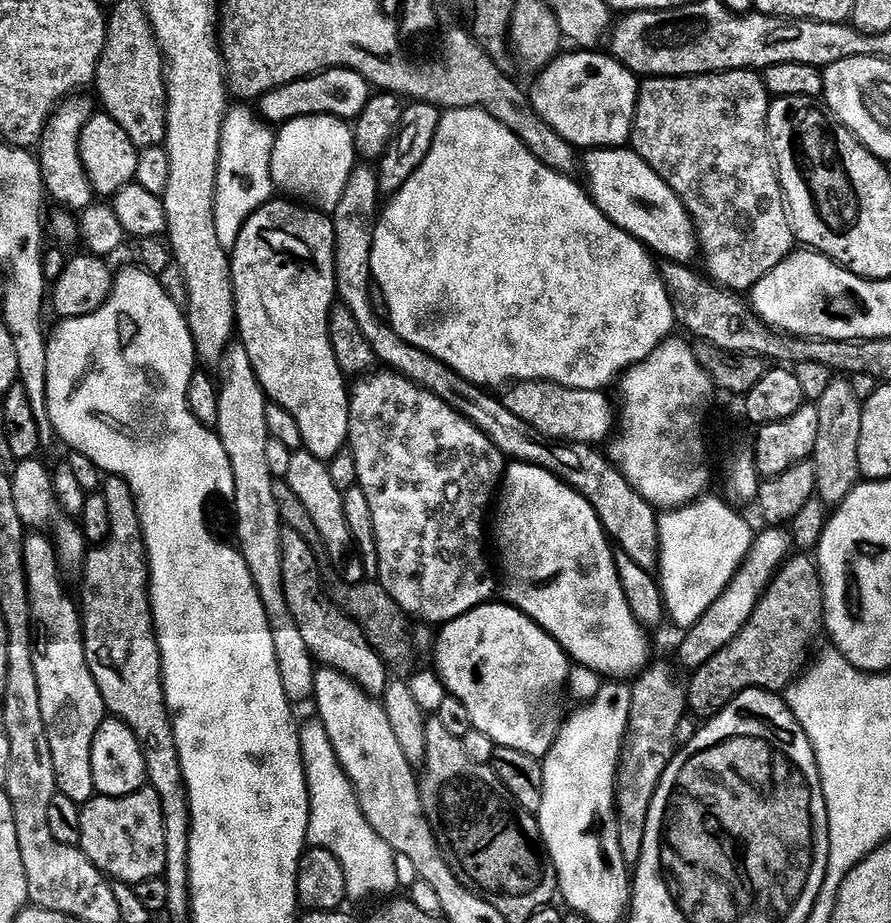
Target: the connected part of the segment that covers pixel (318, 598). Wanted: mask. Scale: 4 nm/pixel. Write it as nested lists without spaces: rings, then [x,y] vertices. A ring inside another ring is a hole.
[[[285,527],[280,529],[280,545],[282,546],[282,586],[286,594],[288,612],[292,616],[292,623],[302,634],[302,639],[306,641],[306,646],[312,652],[313,657],[321,665],[341,669],[347,675],[355,678],[369,696],[383,697],[390,679],[390,670],[384,665],[383,658],[370,646],[366,634],[356,625],[356,621],[340,607],[335,599],[331,600],[324,593],[324,580],[320,577],[320,560],[316,557],[317,549],[306,543],[302,534],[298,534],[298,530],[290,530]]]

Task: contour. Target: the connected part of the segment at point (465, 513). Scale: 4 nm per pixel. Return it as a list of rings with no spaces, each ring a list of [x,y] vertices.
[[[384,370],[357,384],[360,385],[357,388],[353,387],[350,392],[348,444],[358,462],[358,478],[360,479],[358,487],[366,494],[366,502],[370,502],[370,514],[374,522],[380,554],[378,582],[386,590],[386,594],[390,594],[390,598],[394,598],[394,602],[398,602],[398,606],[408,613],[409,617],[421,616],[422,619],[430,620],[437,626],[443,626],[449,620],[456,620],[462,614],[493,599],[492,580],[488,577],[488,560],[484,557],[484,511],[487,510],[491,500],[493,503],[501,487],[506,471],[506,457],[498,450],[498,446],[494,446],[494,442],[481,428],[474,426],[462,414],[455,412],[442,398],[413,384],[406,377],[397,375],[391,370]]]

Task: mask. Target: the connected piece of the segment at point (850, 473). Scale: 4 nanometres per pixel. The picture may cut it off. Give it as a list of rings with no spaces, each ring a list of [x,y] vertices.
[[[848,378],[829,379],[826,394],[822,394],[818,401],[820,434],[814,453],[816,469],[818,470],[816,486],[819,495],[824,497],[827,503],[832,506],[839,505],[841,500],[846,499],[861,479],[858,448],[862,438],[864,406],[861,397],[856,397],[856,388],[851,382],[853,383]]]

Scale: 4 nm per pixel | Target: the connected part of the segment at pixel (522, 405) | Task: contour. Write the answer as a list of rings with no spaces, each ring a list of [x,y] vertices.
[[[549,384],[516,386],[512,390],[502,400],[510,414],[522,418],[522,422],[534,426],[534,430],[546,434],[552,440],[600,446],[612,432],[612,404],[604,397],[603,391],[587,392]]]

